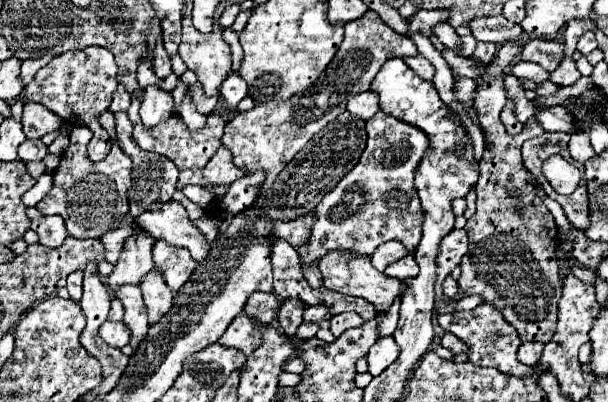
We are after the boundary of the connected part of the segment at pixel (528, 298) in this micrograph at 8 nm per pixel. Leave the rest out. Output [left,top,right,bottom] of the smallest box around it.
[458,41,562,343]

